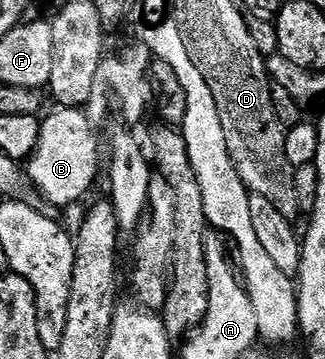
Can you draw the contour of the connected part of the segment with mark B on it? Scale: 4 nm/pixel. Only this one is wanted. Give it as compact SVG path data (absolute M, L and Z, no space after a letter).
M60 107L59 109L56 109L56 112L54 112L53 115L46 115L47 114L43 116L42 122L40 124L40 140L38 141L38 145L32 150L32 154L27 160L26 175L27 178L30 180L31 186L35 188L35 190L37 187L37 189L40 190L41 193L44 194L45 197L48 198L54 206L68 207L71 205L71 203L78 202L79 199L82 198L83 195L91 189L92 182L94 182L96 179L96 174L99 173L100 169L102 171L102 163L100 167L100 143L98 140L96 140L97 128L94 126L93 123L91 123L91 121L88 120L87 114L85 114L85 112L78 107Z

